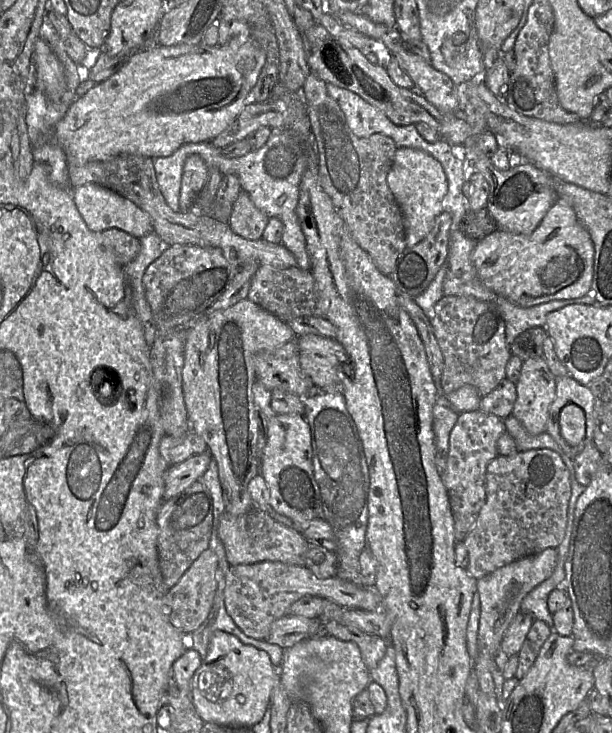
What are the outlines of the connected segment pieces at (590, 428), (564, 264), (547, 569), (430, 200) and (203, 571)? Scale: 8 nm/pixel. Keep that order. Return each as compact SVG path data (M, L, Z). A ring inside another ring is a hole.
M558 376L555 381L556 396L549 408L546 428L548 434L562 450L565 450L569 457L574 458L585 445L592 443L593 440L595 428L594 397L589 385L581 384L571 376ZM568 404L579 406L586 415L586 437L579 445L571 445L561 433L560 414Z
M556 201L531 235L502 230L476 242L472 261L482 282L494 293L520 307L532 307L553 300L581 298L591 292L595 248L588 230L579 222L574 209Z
M547 548L539 553L519 558L486 576L477 579L477 593L480 597L480 619L477 637L477 655L473 659L473 670L479 681L479 688L489 695L495 694L490 664L501 648L503 634L520 612L522 600L536 586L548 579L557 563L557 549Z
M398 147L387 175L387 184L403 214L405 242L411 248L427 237L443 211L448 191L444 168L435 157L423 150Z
M211 550L203 551L179 581L167 591L172 626L181 633L193 632L208 618L218 588L218 557Z

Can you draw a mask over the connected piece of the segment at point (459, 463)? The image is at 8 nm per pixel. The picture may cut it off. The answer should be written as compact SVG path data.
M479 408L459 413L459 418L450 433L447 468L441 478L448 493L457 542L465 540L485 504L486 469L498 456L497 441L506 431L504 419Z

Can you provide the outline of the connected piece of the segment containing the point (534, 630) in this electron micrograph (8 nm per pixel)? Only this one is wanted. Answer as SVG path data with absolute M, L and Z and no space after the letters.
M535 619L518 653L517 679L522 679L534 664L541 647L551 635L552 629L542 620Z

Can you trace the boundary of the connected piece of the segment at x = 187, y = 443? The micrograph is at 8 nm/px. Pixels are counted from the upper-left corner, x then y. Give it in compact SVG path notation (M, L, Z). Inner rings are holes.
M187 431L181 437L164 436L159 450L168 465L173 466L195 455L205 453L208 451L208 446L202 437Z

